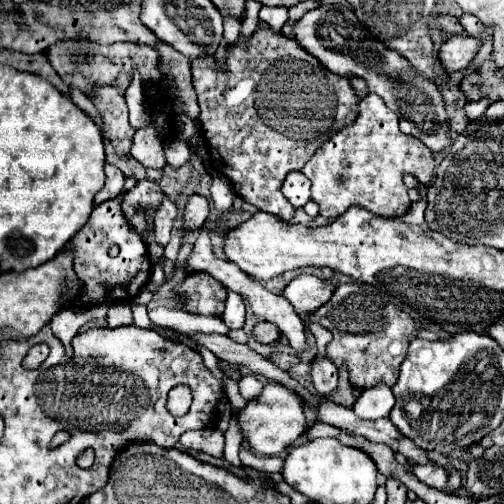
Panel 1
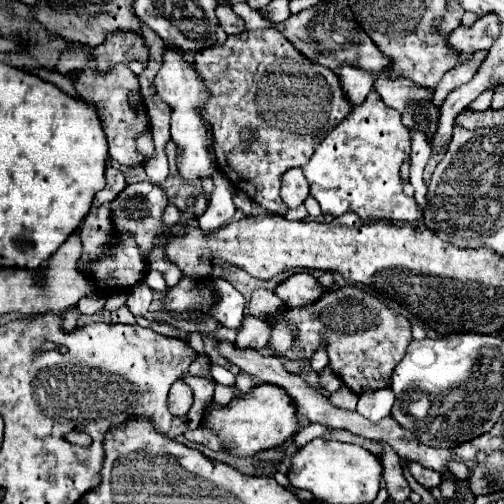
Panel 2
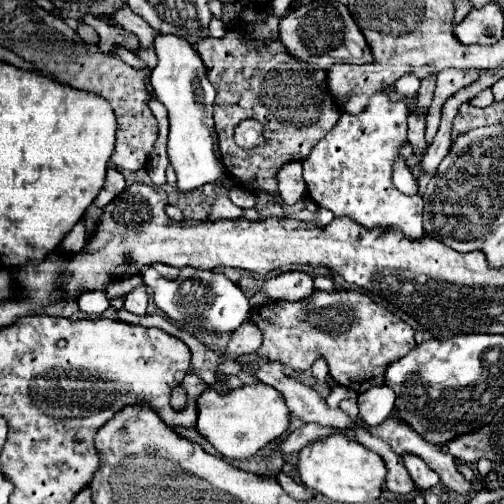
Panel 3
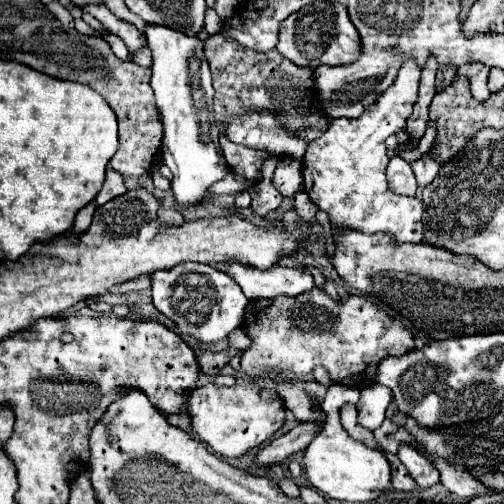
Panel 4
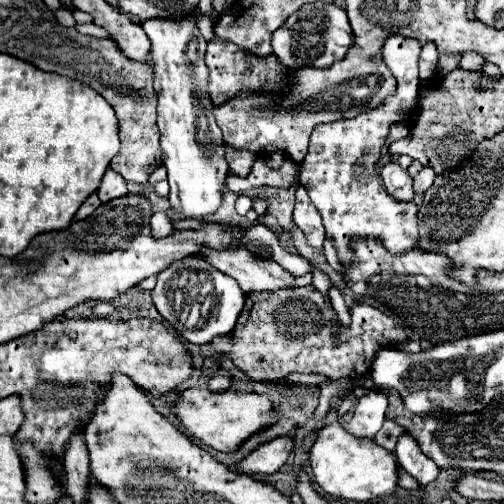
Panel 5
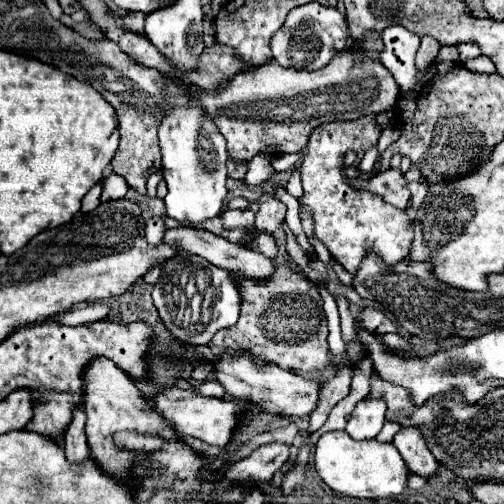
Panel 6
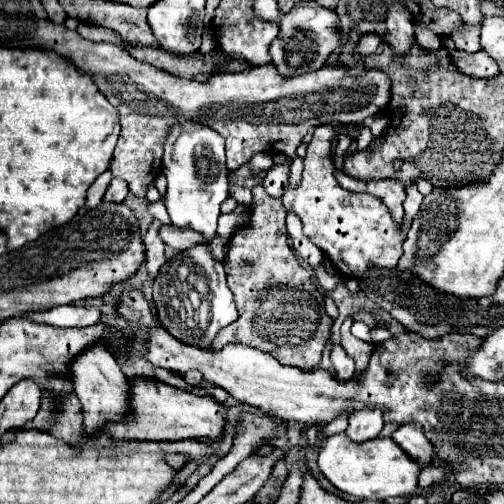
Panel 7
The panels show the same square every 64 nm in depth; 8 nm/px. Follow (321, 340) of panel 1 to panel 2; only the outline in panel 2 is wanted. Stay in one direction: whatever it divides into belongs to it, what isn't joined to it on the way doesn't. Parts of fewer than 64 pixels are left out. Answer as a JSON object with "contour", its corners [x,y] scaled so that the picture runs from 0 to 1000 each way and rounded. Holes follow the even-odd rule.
{"contour":[[[631,690],[631,698],[627,698],[627,702],[619,706],[619,714],[615,714],[615,726],[619,726],[623,738],[639,738],[639,730],[651,726],[651,706],[647,706],[643,690]]]}

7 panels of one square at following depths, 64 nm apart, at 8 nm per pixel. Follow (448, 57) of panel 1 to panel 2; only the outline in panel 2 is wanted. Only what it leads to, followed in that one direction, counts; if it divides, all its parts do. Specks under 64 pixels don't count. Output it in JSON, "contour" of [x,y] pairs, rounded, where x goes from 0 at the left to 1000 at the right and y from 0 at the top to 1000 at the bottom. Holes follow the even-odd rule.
{"contour":[[[980,24],[948,32],[937,52],[909,52],[893,63],[889,87],[909,103],[944,103],[968,99],[992,71],[992,36]]]}

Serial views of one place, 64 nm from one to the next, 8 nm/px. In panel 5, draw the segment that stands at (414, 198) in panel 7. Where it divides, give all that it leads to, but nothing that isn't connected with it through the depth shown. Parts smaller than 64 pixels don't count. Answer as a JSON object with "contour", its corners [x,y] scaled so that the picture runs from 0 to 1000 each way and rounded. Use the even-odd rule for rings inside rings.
{"contour":[[[837,333],[837,337],[833,337],[833,345],[821,353],[821,381],[837,389],[837,385],[845,381],[845,373],[853,373],[853,369],[857,369],[861,353],[865,353],[861,337],[853,337],[853,333]]]}

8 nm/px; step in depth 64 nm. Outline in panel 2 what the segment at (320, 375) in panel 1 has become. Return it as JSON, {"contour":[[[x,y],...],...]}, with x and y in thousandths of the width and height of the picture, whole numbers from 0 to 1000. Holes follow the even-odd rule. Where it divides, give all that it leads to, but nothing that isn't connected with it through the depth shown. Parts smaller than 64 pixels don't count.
{"contour":[[[647,726],[639,738],[635,738],[635,766],[647,770],[651,778],[663,778],[675,770],[675,754],[663,746],[663,738],[655,734],[655,726]]]}

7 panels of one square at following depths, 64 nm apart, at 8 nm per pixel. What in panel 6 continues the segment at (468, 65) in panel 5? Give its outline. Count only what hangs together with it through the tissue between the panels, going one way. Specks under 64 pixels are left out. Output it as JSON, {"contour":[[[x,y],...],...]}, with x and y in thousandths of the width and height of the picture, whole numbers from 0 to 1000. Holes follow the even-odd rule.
{"contour":[[[917,83],[917,87],[909,87],[905,95],[909,95],[909,103],[913,103],[913,119],[917,119],[917,123],[921,123],[925,115],[937,115],[937,111],[948,111],[948,107],[952,107],[952,95],[948,95],[940,83],[933,83],[933,87]]]}

